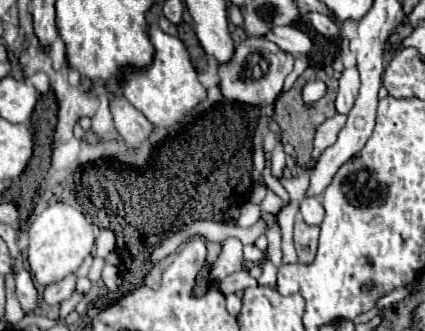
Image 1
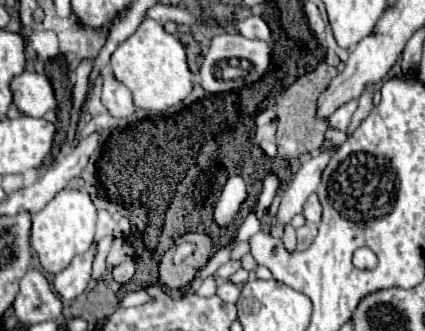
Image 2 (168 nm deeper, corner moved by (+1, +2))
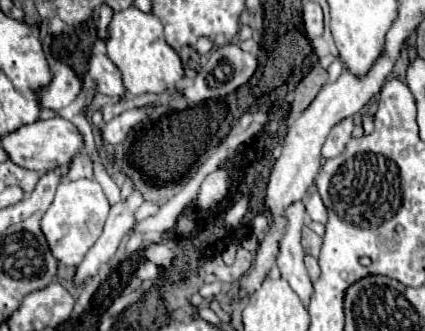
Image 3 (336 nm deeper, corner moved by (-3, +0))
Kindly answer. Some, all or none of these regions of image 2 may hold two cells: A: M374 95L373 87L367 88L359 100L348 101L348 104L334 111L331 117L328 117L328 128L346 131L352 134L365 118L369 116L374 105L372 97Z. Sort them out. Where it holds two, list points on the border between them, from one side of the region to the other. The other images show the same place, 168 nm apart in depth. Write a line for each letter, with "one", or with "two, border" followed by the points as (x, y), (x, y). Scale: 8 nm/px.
A: two, border (358, 100), (357, 107), (346, 130)

